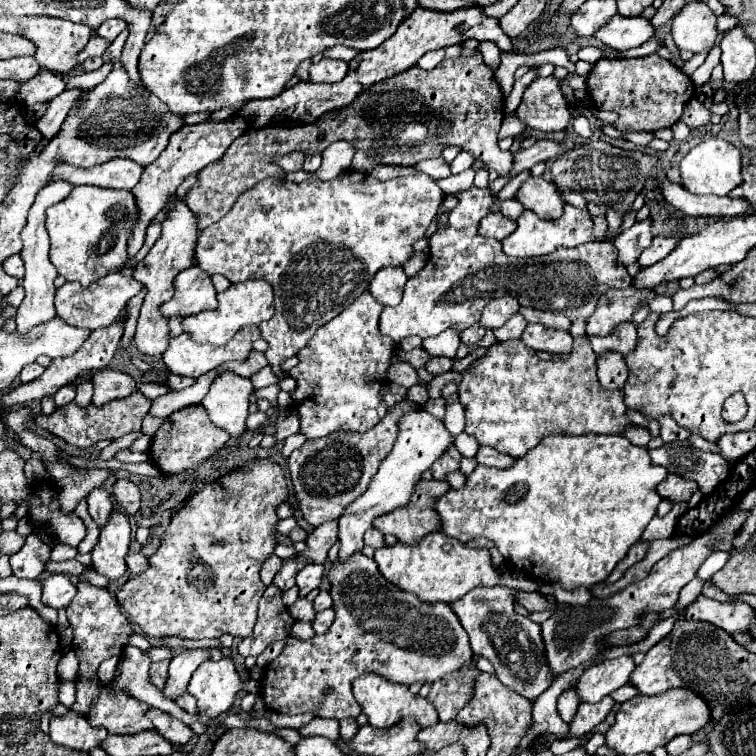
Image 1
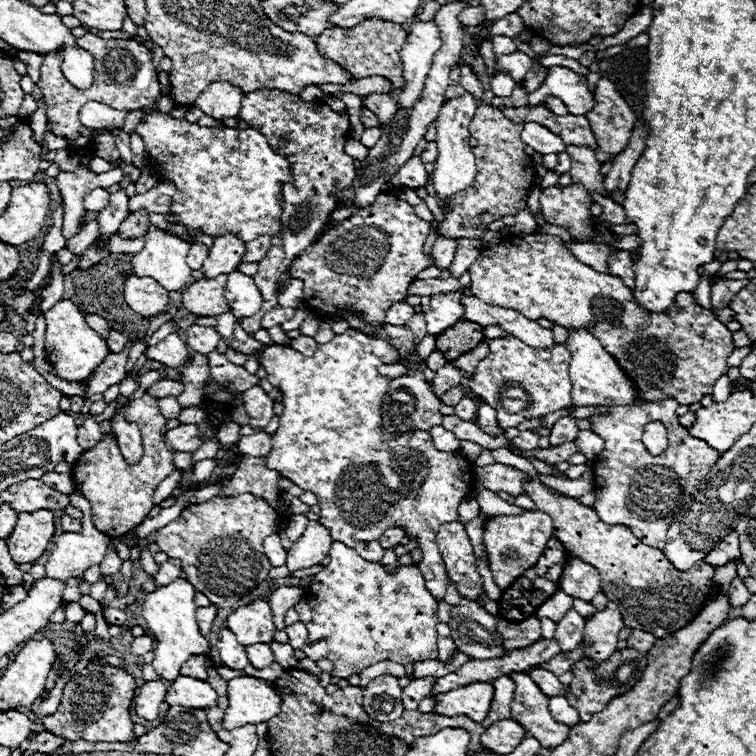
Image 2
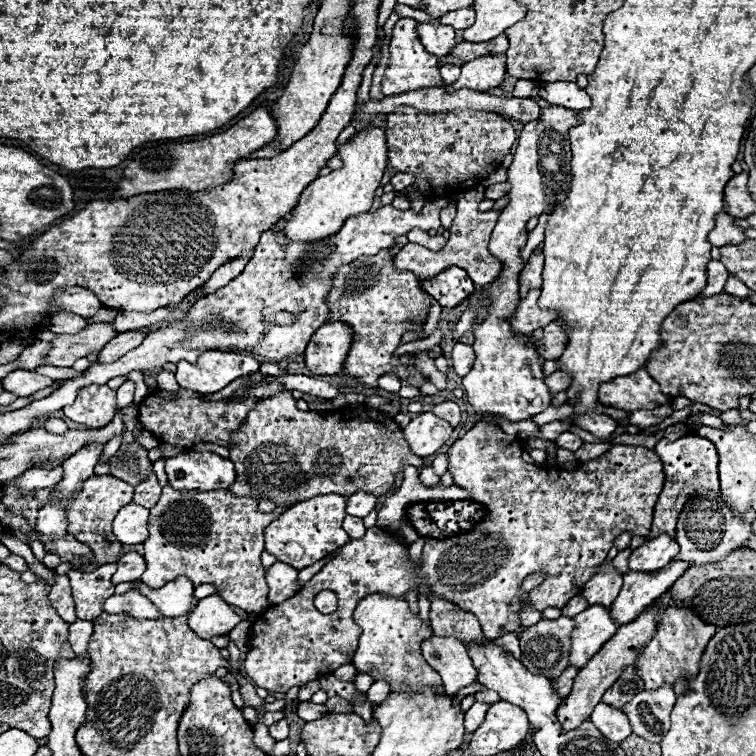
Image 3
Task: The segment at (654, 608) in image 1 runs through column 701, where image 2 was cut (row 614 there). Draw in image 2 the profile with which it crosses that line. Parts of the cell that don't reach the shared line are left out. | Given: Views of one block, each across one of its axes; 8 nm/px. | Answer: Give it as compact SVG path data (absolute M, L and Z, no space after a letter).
M556 590L556 592L534 612L534 616L536 616L536 618L550 618L552 622L558 624L558 622L564 618L564 614L566 614L568 610L572 610L572 602L574 602L572 596L568 596L568 594L562 592L562 590Z

